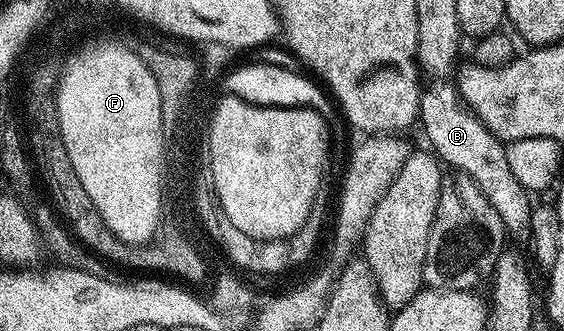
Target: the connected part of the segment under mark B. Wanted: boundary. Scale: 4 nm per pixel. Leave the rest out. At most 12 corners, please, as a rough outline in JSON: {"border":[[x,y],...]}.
{"border":[[455,80],[423,86],[418,125],[449,170],[470,175],[505,230],[534,205],[505,142]]}

